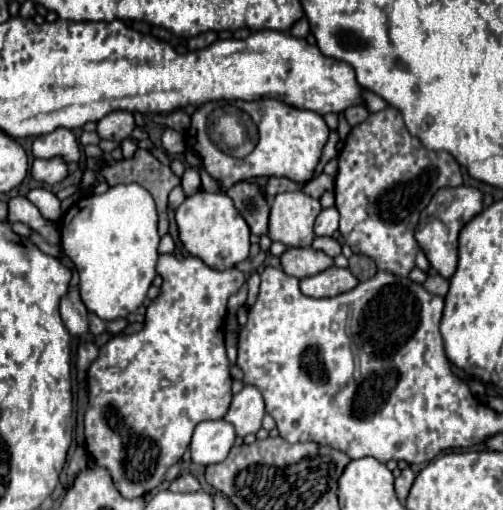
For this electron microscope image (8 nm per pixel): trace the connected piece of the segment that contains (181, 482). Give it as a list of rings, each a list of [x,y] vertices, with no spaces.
[[[180,475],[174,479],[168,487],[170,491],[180,491],[180,493],[190,493],[190,491],[200,491],[200,483],[194,475]]]

